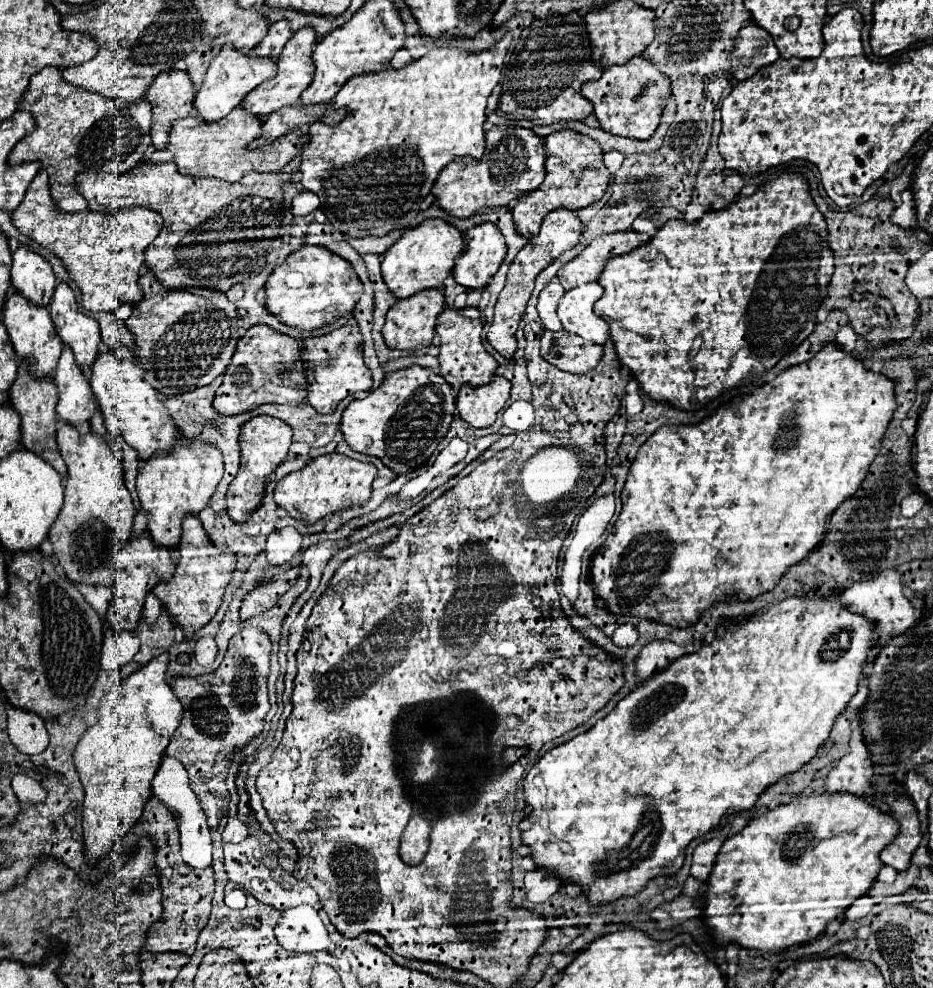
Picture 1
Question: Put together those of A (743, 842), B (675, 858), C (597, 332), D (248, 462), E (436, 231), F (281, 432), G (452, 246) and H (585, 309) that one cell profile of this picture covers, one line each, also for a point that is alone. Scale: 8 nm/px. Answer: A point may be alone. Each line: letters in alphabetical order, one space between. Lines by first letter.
A
B
C H
D F
E G

